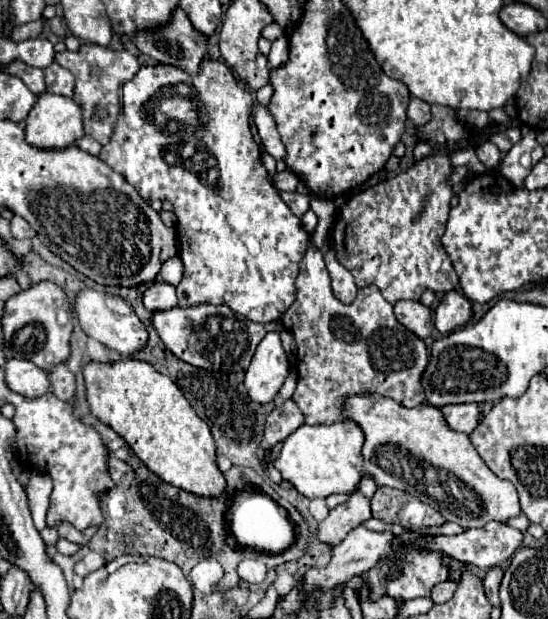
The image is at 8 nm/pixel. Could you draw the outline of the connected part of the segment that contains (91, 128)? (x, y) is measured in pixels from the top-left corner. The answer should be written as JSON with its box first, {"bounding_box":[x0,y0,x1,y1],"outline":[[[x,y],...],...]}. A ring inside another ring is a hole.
{"bounding_box":[55,43,139,145],"outline":[[[85,43],[81,45],[79,51],[71,53],[71,51],[63,51],[55,55],[55,61],[69,69],[75,77],[75,95],[73,101],[83,109],[83,117],[85,117],[85,135],[97,139],[101,145],[105,145],[113,133],[113,125],[115,119],[119,115],[119,85],[125,83],[127,79],[131,79],[137,71],[139,71],[139,61],[135,55],[131,55],[129,51],[113,51],[113,49],[105,49],[93,43]],[[103,107],[107,111],[105,119],[97,119],[95,117],[95,109]]]}

